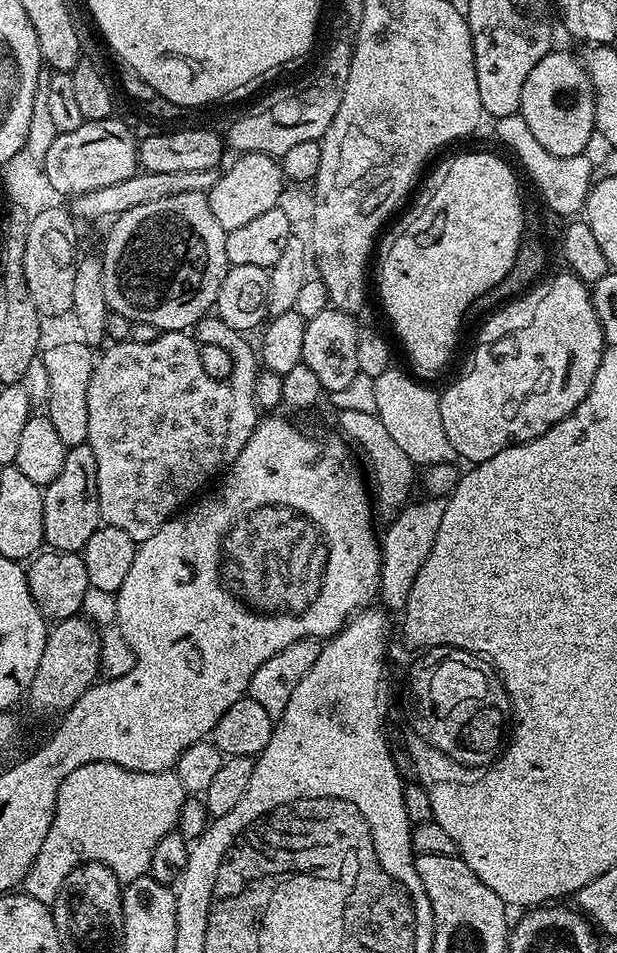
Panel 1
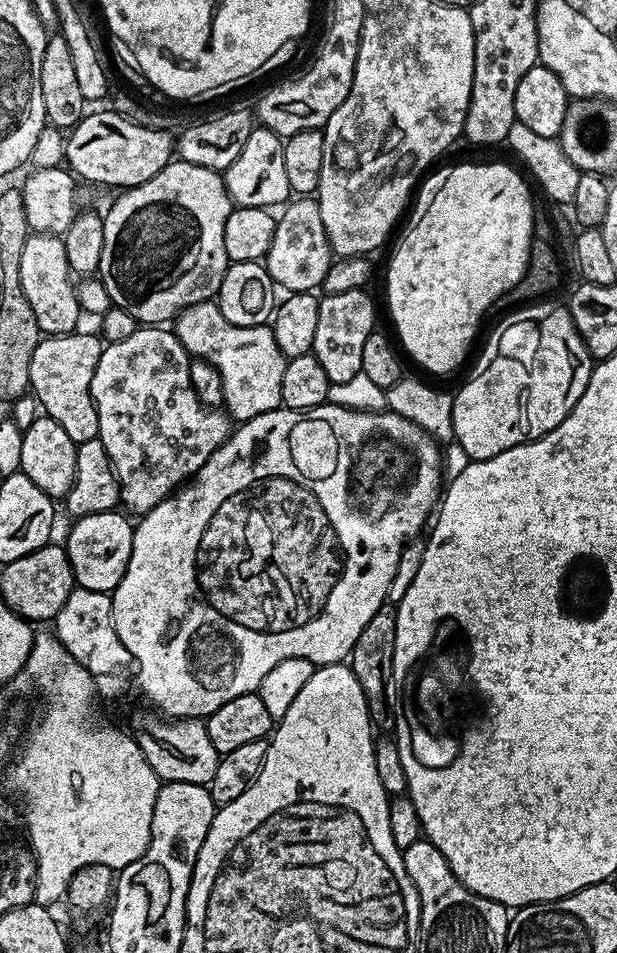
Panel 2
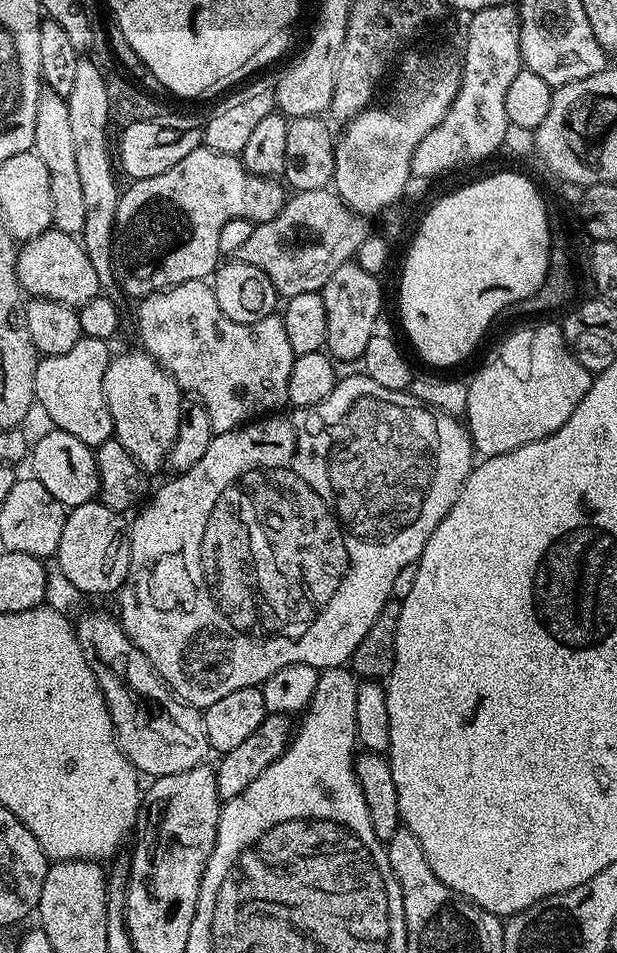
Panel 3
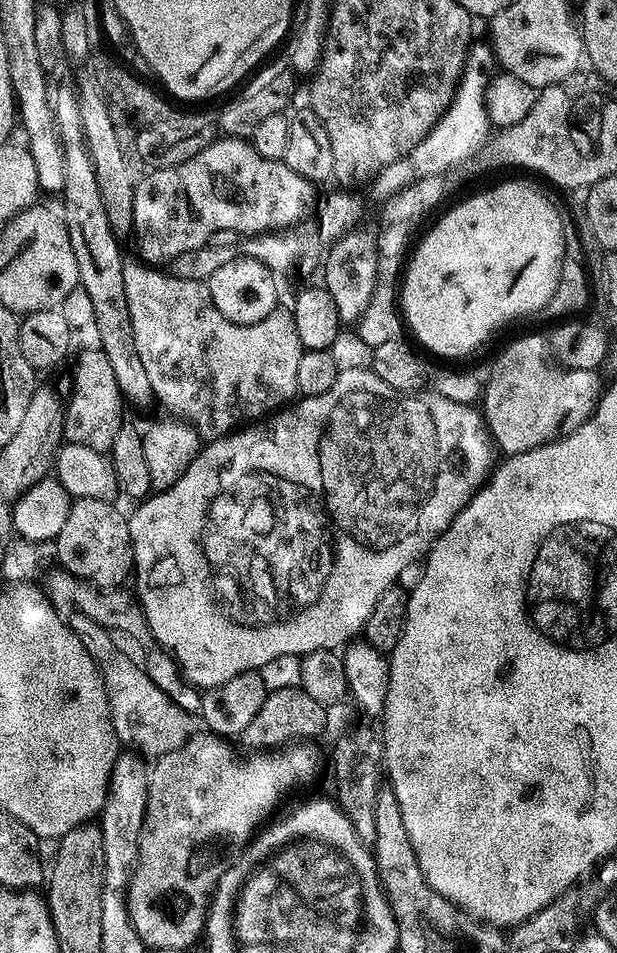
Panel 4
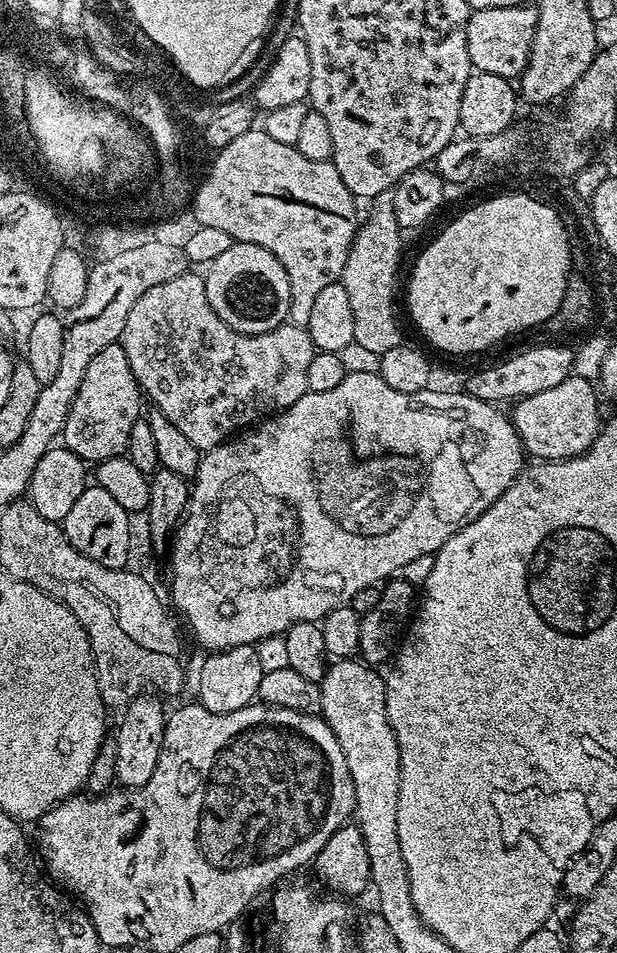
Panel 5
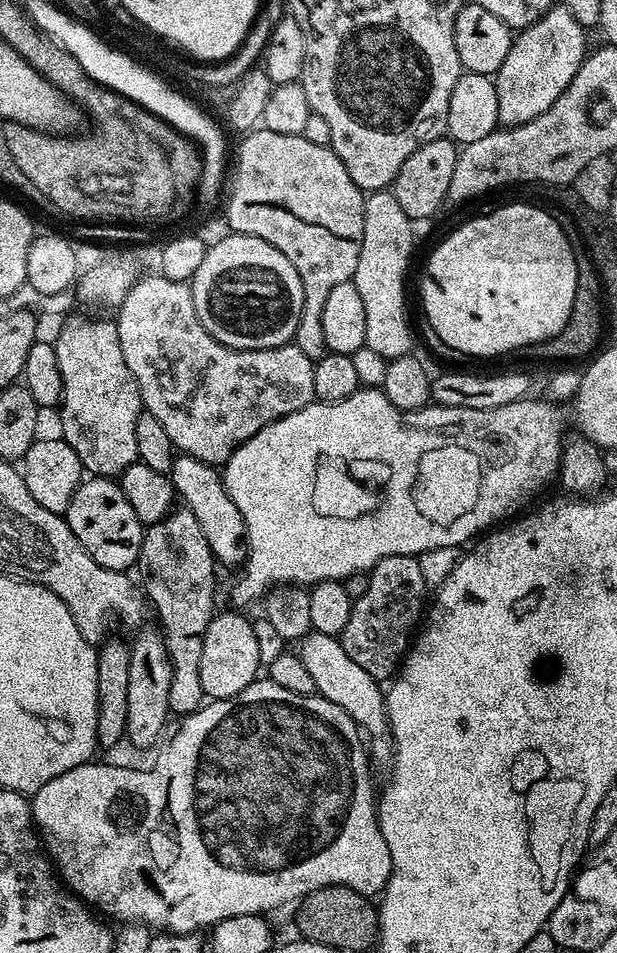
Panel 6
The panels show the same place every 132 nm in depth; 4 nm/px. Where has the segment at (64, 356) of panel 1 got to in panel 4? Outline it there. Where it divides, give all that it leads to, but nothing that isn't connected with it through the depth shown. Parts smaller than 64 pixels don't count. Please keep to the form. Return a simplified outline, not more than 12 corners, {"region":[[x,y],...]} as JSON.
{"region":[[99,347],[72,378],[64,440],[107,453],[126,401]]}

